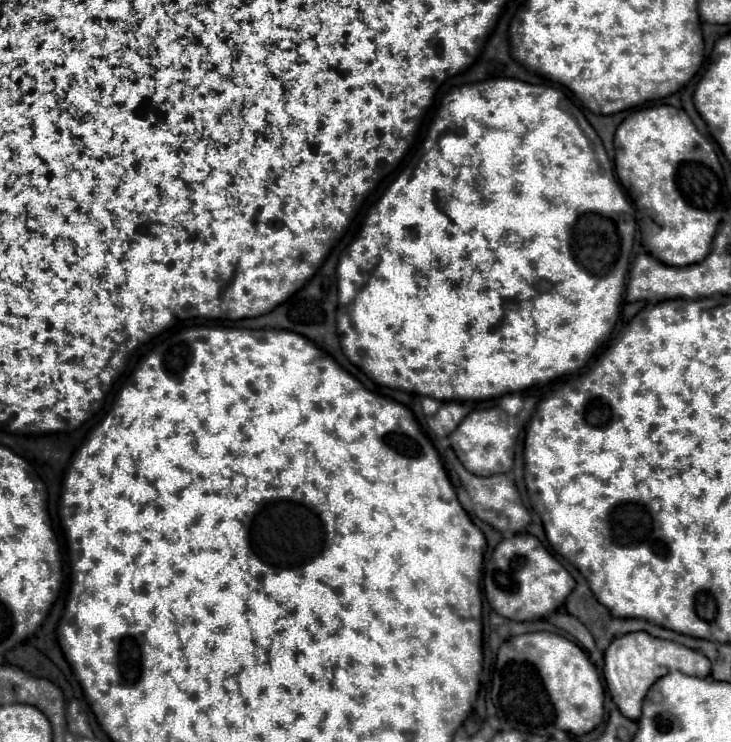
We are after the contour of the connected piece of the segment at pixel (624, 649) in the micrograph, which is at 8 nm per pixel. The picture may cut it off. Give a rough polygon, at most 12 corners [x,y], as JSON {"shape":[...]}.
{"shape":[[648,632],[604,652],[620,712],[638,720],[648,688],[672,670],[706,678],[710,660]]}

